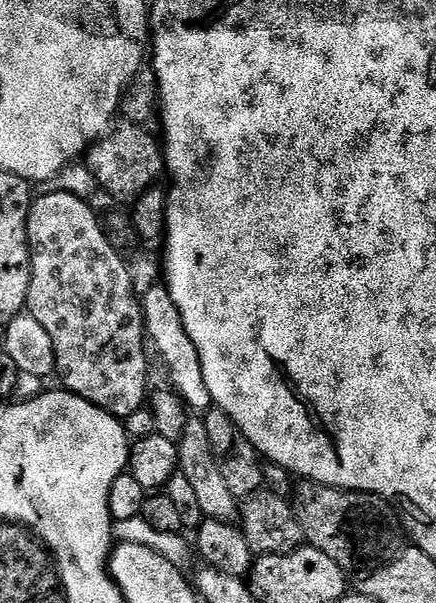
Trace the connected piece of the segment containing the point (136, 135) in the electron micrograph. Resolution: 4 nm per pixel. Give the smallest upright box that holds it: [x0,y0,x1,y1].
[86,123,166,207]

